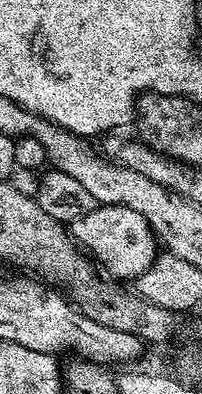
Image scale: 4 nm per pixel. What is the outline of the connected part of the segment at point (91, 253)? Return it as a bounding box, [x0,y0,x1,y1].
[66,206,158,280]

